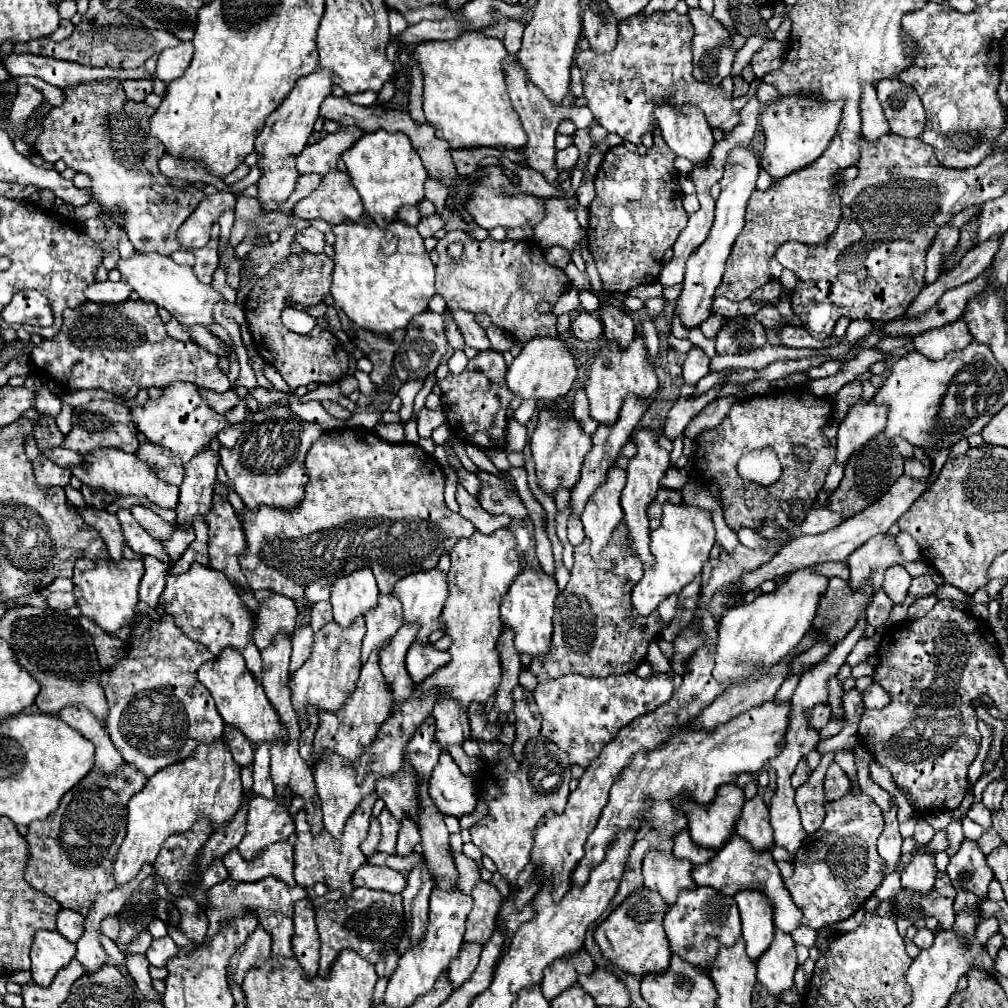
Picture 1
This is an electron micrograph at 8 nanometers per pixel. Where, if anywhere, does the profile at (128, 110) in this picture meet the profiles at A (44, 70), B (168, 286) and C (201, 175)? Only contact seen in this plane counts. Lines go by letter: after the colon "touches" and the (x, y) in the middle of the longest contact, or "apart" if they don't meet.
A: touches (94, 80)
B: touches (153, 251)
C: touches (159, 169)

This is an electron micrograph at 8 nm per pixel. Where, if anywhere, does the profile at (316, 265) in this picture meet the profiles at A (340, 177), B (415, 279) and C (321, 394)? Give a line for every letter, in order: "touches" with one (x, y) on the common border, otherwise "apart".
A: apart
B: touches (331, 275)
C: touches (327, 383)

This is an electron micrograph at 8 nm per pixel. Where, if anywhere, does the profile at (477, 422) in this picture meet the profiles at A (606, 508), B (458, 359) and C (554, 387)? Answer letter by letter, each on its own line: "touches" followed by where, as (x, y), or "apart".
A: apart
B: touches (461, 371)
C: touches (506, 383)

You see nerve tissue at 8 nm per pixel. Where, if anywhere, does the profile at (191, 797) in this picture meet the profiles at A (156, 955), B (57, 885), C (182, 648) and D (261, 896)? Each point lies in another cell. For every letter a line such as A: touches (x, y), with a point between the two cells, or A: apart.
A: apart
B: touches (125, 831)
C: touches (186, 758)
D: apart

